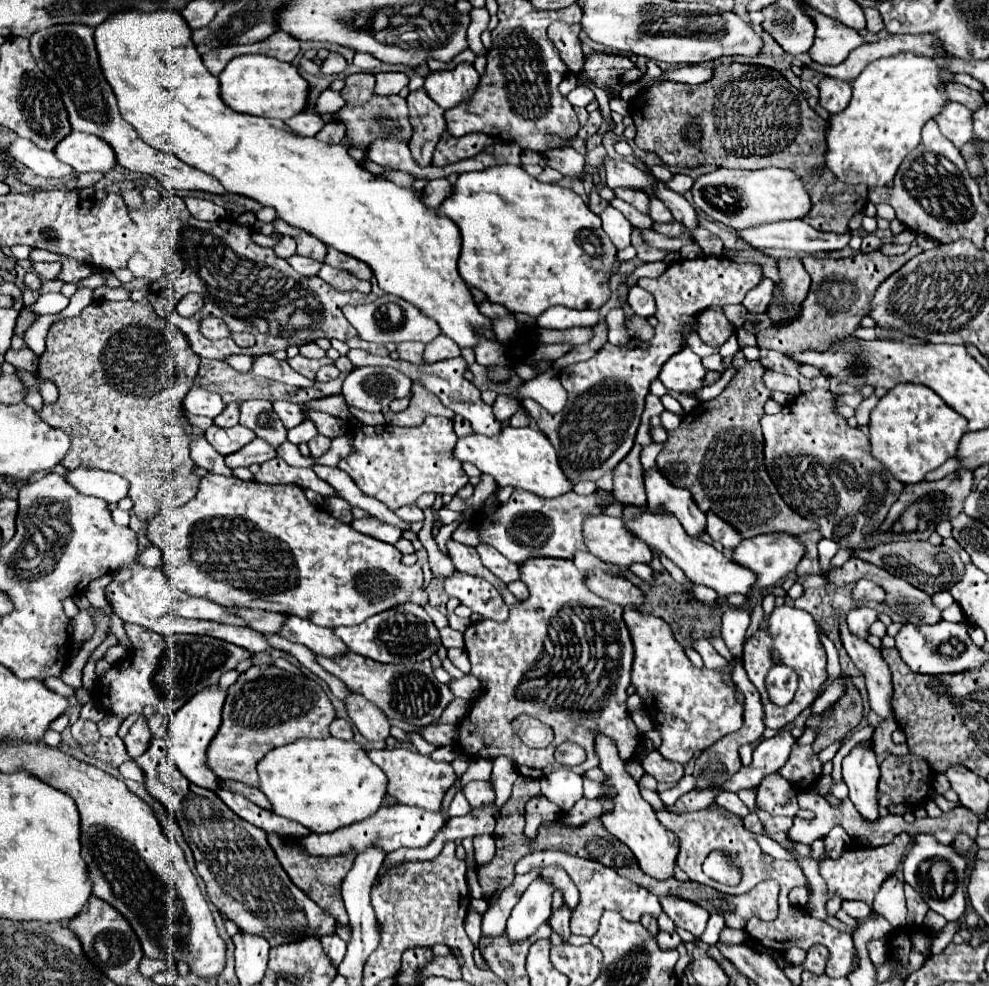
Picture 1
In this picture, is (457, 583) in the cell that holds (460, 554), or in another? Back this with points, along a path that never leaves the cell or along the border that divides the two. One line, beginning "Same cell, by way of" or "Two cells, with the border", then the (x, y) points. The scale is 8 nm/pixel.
Two cells, with the border (456, 570), (464, 574), (483, 578), (491, 583), (501, 593), (503, 601), (509, 607)

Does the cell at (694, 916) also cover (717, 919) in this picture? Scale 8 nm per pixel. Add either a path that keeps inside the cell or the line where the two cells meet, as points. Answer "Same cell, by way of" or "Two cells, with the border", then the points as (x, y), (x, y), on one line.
Two cells, with the border (700, 938), (706, 929), (710, 914)

